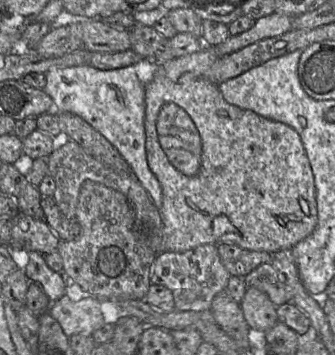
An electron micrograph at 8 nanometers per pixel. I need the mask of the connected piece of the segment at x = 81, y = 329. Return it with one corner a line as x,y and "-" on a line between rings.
65,294
52,302
48,313
59,322
68,337
74,334
92,335
105,323
100,302
101,300
91,295
73,301

